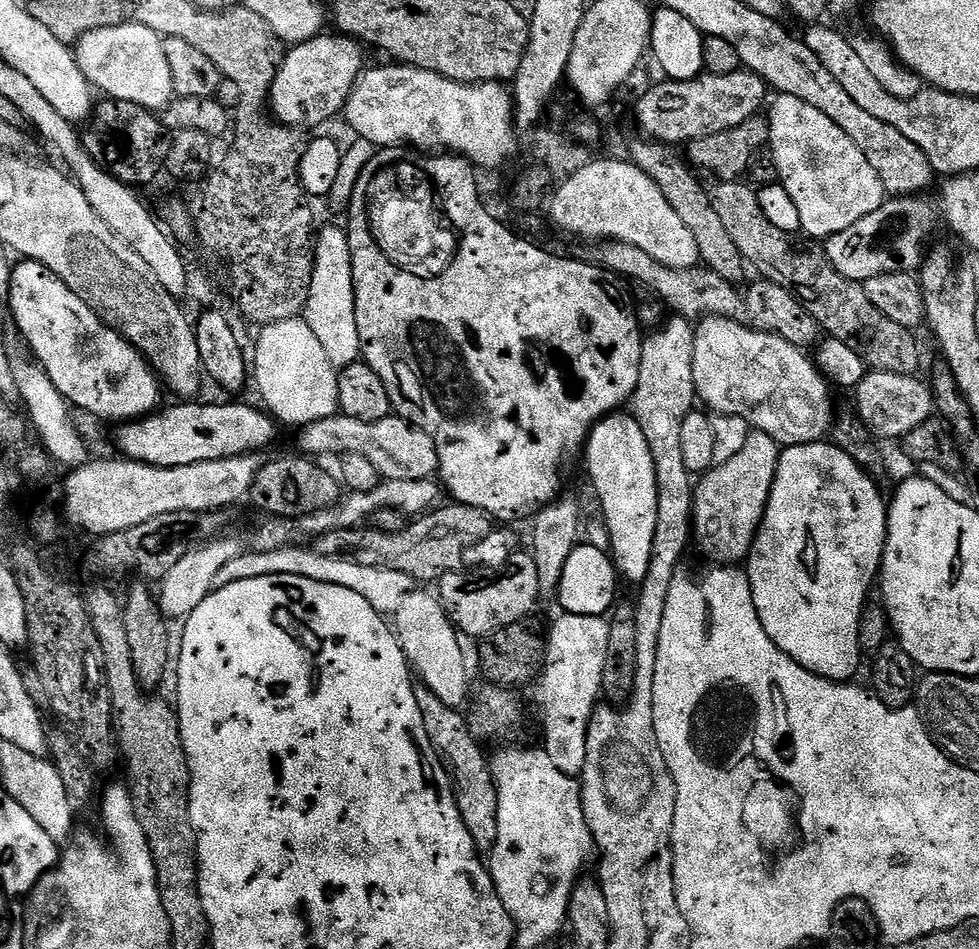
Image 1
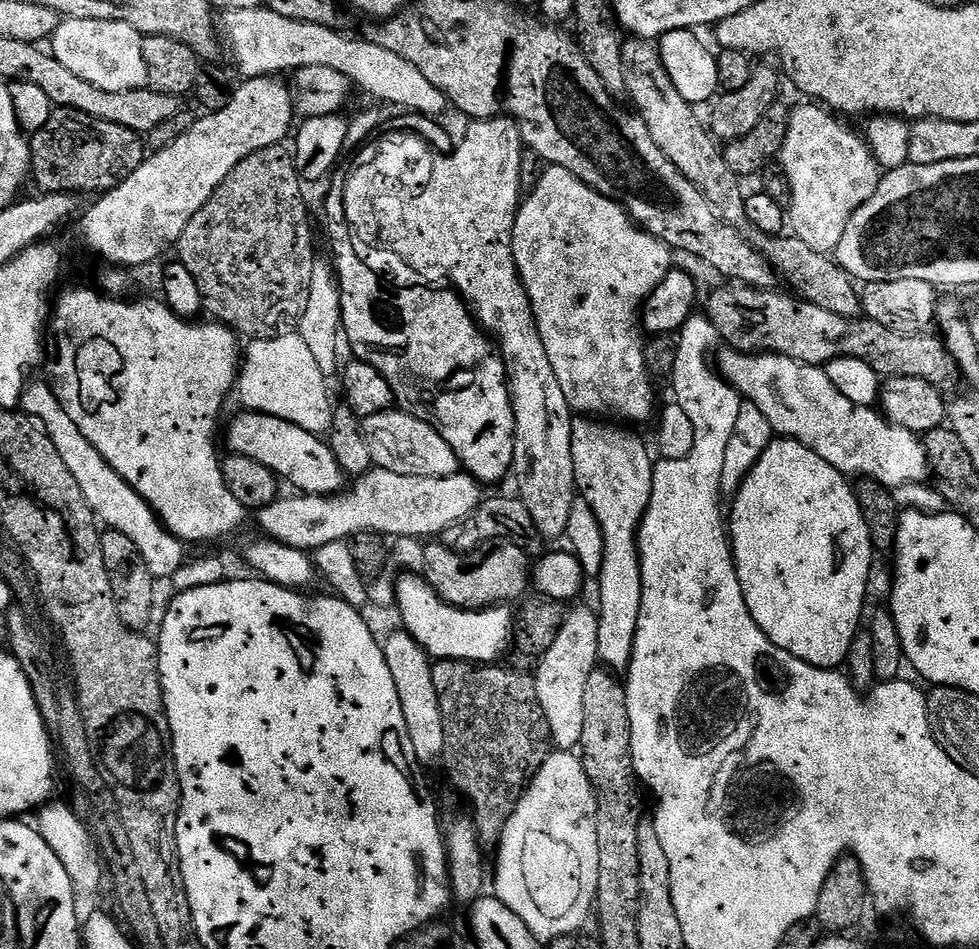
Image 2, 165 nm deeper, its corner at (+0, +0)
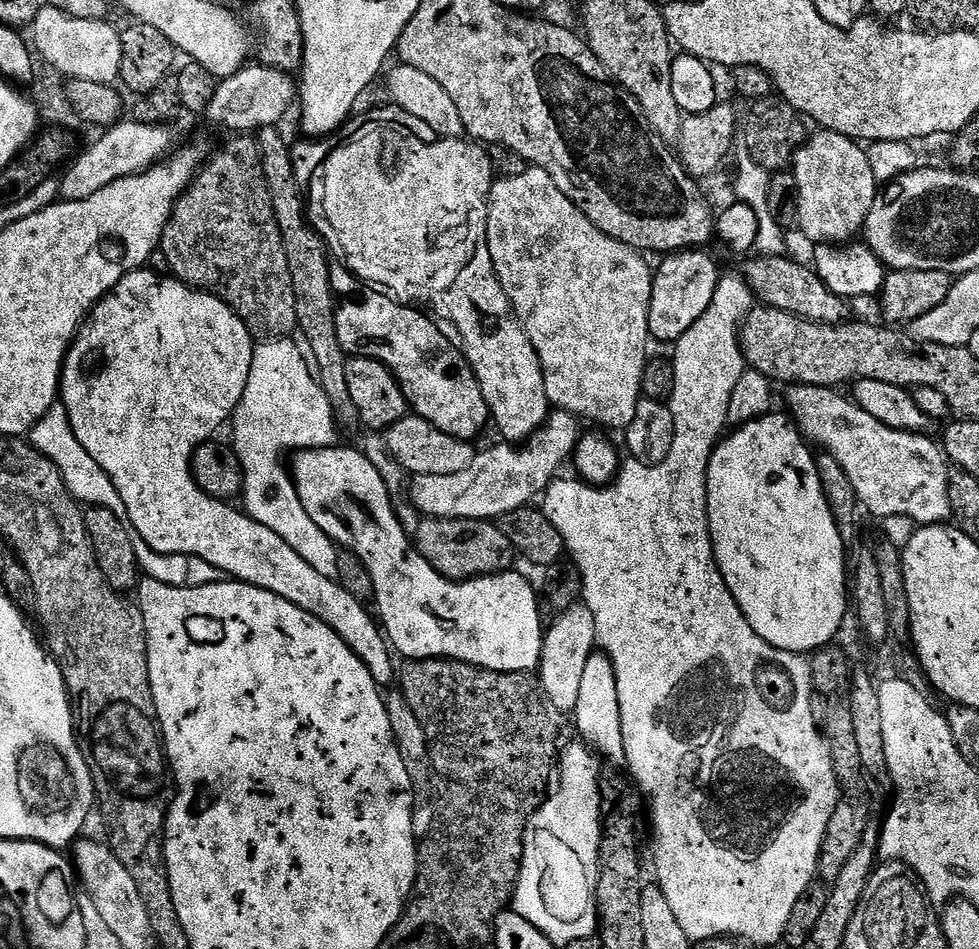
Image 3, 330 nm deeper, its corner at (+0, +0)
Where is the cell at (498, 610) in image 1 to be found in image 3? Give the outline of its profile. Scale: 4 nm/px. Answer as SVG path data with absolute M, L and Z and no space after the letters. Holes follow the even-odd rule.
M433 516L421 519L418 532L414 537L416 549L442 574L447 580L473 580L476 576L497 576L500 572L507 572L518 559L518 553L513 548L510 538L502 534L499 523L487 520L439 520Z

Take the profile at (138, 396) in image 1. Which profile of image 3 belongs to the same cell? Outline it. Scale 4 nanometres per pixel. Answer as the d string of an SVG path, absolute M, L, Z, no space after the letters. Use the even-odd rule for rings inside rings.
M151 270L128 272L116 283L116 287L112 291L104 294L95 308L89 312L87 320L80 325L80 331L76 333L72 347L68 350L68 357L64 360L64 371L60 374L59 399L66 406L66 414L70 414L70 426L74 426L74 434L78 438L78 442L82 442L86 454L90 454L90 458L94 458L94 462L98 462L98 466L102 466L102 470L106 470L106 474L114 482L122 502L126 502L126 514L130 514L131 531L142 534L142 542L146 542L146 546L150 546L150 550L163 556L186 556L205 560L210 562L210 566L222 570L225 577L235 578L242 584L253 584L262 590L270 590L270 594L278 594L278 598L286 598L286 602L294 602L294 606L306 610L306 614L314 614L314 618L326 622L326 626L330 626L330 630L334 630L334 634L338 634L338 638L342 638L342 642L346 642L346 646L350 646L350 650L354 650L354 654L358 654L358 658L362 658L362 662L366 666L366 670L370 670L374 682L381 686L387 686L391 680L392 683L394 680L394 664L392 668L394 652L377 617L369 611L366 605L358 602L358 598L354 598L354 594L350 594L350 590L343 588L336 580L326 578L326 574L318 574L318 570L314 570L314 566L310 566L310 562L306 562L306 558L302 558L302 554L298 554L298 550L286 546L286 542L282 542L282 538L278 538L278 534L274 534L274 530L267 529L260 522L254 522L254 518L250 518L239 507L210 498L197 486L196 479L192 476L194 450L198 450L198 446L202 446L207 440L213 439L217 435L216 431L223 424L225 427L231 421L238 402L242 402L242 394L246 390L246 382L250 378L253 347L254 338L248 333L248 327L238 318L238 314L234 314L234 310L226 302L222 302L216 296L211 296L208 292L201 292L199 288L191 288L189 284L184 284L168 274Z

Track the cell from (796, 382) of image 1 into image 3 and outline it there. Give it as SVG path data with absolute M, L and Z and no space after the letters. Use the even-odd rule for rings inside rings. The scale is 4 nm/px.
M794 384L787 389L787 411L800 426L808 424L806 436L809 441L817 440L823 451L832 456L846 470L846 478L854 485L856 496L861 502L863 511L873 512L877 518L890 515L908 515L916 526L945 523L952 516L950 494L948 493L948 470L946 457L941 445L930 440L927 435L915 432L904 432L902 429L891 429L877 418L872 418L862 410L852 398L839 396L836 388L819 388L813 384Z

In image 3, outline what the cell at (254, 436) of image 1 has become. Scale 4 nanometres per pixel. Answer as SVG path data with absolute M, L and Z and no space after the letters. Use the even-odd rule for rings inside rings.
M340 447L305 448L304 451L295 453L290 460L290 475L292 481L296 484L298 498L306 510L306 514L310 514L310 518L314 518L314 526L318 526L318 530L322 530L327 534L333 544L339 546L343 551L354 553L362 562L362 566L366 566L366 570L370 570L370 582L374 582L374 594L376 595L374 608L378 613L379 623L382 625L382 631L389 645L399 655L401 652L404 658L408 660L434 660L439 658L441 660L457 660L463 664L473 664L476 668L485 668L491 672L535 673L540 666L540 655L544 649L546 628L542 623L538 592L535 587L532 589L531 582L526 577L519 576L516 570L500 572L497 576L476 576L473 580L457 581L447 580L445 576L438 574L438 570L434 570L434 566L430 566L430 562L426 562L426 558L422 558L422 554L416 549L413 537L408 536L406 530L402 528L402 524L396 517L394 506L391 504L386 484L382 480L382 475L374 468L374 463L370 462L370 458L365 456L359 447Z

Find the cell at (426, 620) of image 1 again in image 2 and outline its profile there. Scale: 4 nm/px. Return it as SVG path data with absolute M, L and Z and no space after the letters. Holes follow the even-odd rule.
M397 630L383 643L384 657L390 674L398 689L403 717L410 730L410 740L414 745L415 756L422 764L432 764L432 756L440 750L440 703L432 682L432 662L427 652L408 632Z

